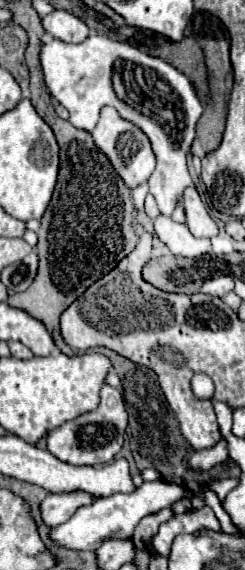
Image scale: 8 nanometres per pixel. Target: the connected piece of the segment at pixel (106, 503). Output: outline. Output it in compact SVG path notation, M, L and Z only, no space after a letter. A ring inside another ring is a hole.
M164 478L160 480L154 480L154 482L144 482L140 488L136 488L134 492L118 492L118 494L112 494L108 498L98 498L92 506L84 506L84 508L78 508L76 514L56 526L52 530L52 540L58 542L60 546L64 548L74 548L74 550L96 550L100 548L100 544L108 538L130 538L136 524L152 514L152 512L158 512L158 510L164 510L164 508L172 508L178 500L182 498L200 498L206 502L206 506L210 506L212 510L216 510L216 492L208 486L210 482L204 482L200 492L194 492L190 490L186 484L176 484L176 482L168 482Z

